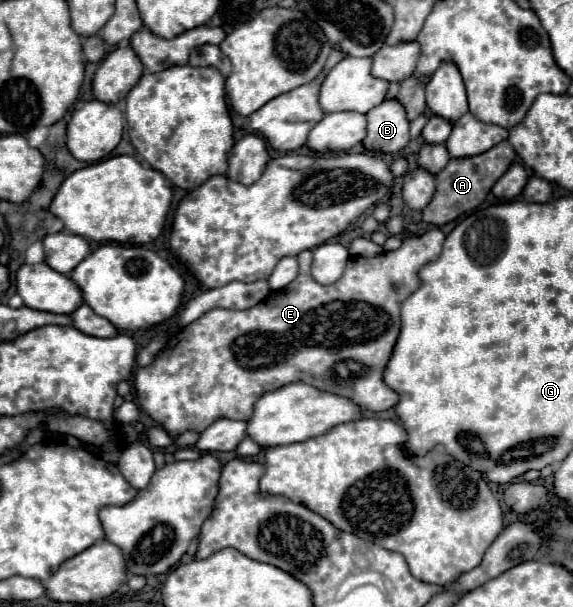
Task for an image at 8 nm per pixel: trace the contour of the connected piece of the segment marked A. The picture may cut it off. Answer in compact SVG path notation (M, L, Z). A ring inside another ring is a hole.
M507 140L499 142L491 150L477 154L477 156L467 156L467 158L451 158L449 164L437 174L437 192L423 208L423 220L435 226L443 226L461 214L477 208L485 198L491 186L503 176L503 172L513 164L515 160L515 150Z

